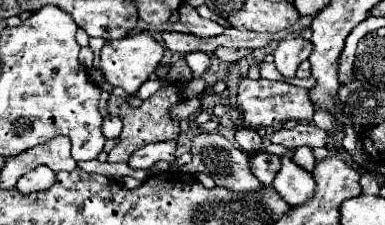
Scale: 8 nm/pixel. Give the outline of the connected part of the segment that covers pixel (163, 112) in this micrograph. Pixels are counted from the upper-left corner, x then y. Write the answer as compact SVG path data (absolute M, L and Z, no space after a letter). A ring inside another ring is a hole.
M159 65L159 69L155 71L159 81L163 83L163 87L151 95L147 101L141 103L141 107L131 107L125 99L121 97L115 97L115 95L109 95L109 101L107 101L107 113L113 115L113 117L119 117L123 121L123 131L117 139L117 145L111 149L107 161L109 163L127 163L127 159L131 157L133 151L137 151L139 147L143 145L149 145L149 143L157 143L157 141L167 141L167 139L173 139L179 135L179 121L171 119L171 109L183 101L181 93L177 87L171 87L175 85L173 81L167 79L167 73L169 73L171 65Z

